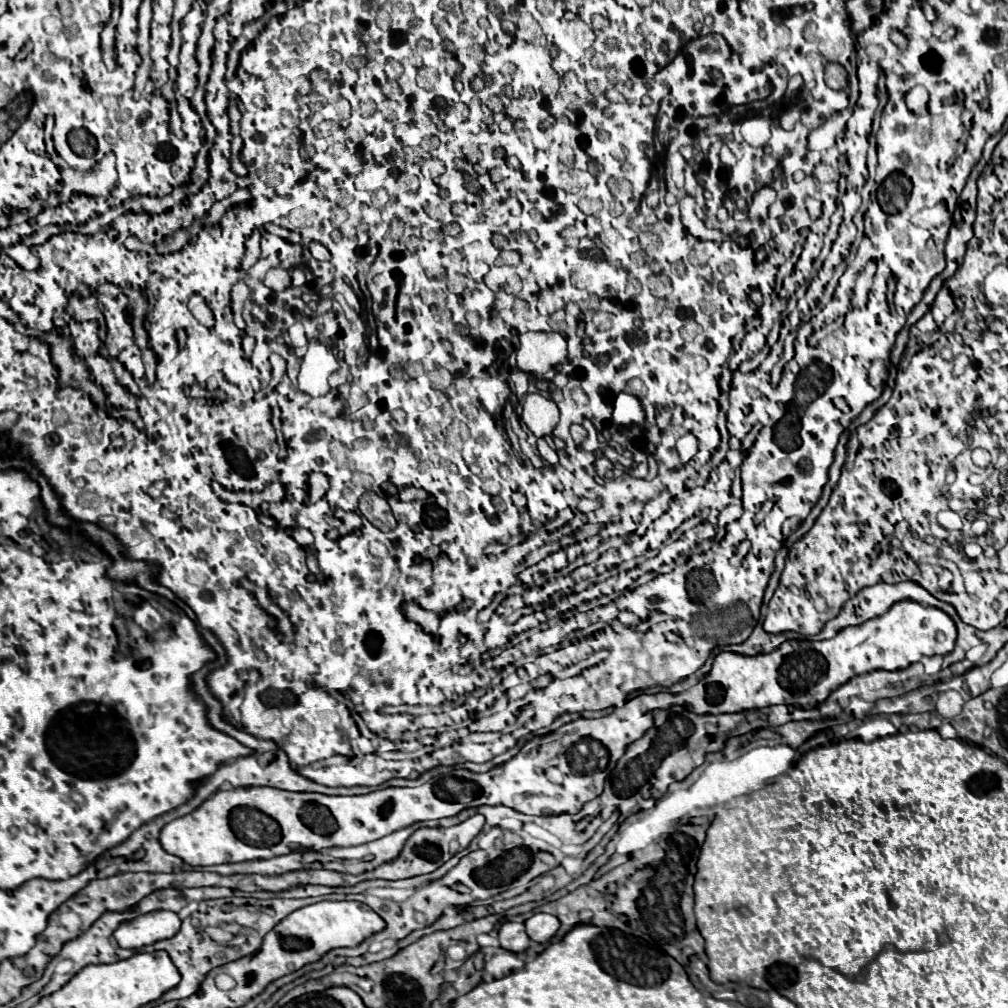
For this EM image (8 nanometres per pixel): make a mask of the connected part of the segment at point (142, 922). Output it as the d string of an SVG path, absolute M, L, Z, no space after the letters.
M158 910L142 914L130 922L124 922L114 932L114 938L120 948L142 948L158 940L166 940L178 934L182 920L176 912Z

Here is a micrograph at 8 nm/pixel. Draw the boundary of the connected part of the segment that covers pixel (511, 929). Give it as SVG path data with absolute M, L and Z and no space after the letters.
M504 922L498 932L498 940L504 950L516 952L516 954L526 952L530 946L530 938L526 934L526 928L524 928L524 924L518 924L518 922Z

